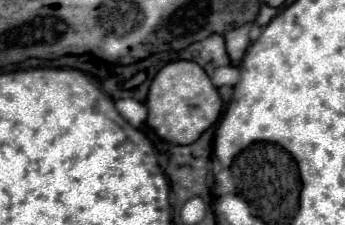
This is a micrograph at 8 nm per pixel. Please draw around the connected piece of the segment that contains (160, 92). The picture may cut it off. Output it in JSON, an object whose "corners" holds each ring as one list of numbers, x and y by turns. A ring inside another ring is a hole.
{"corners":[[172,61,154,77,148,99,148,125,166,141,176,145,194,143,220,117,222,101,204,69,194,61]]}

